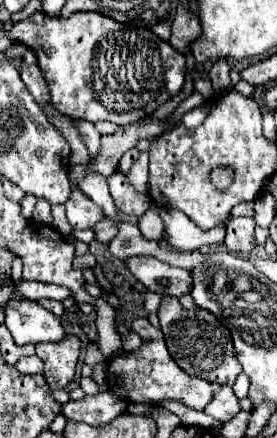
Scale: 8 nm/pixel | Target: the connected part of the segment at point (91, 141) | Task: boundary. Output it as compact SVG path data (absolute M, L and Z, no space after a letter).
M79 122L79 130L81 130L81 140L85 142L89 154L97 156L97 154L99 154L99 148L101 148L101 146L99 146L101 134L95 130L95 126L93 126L91 122Z

